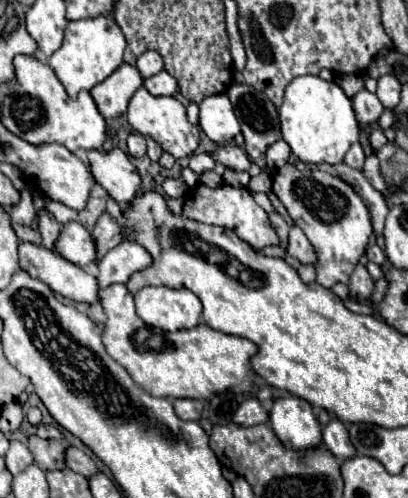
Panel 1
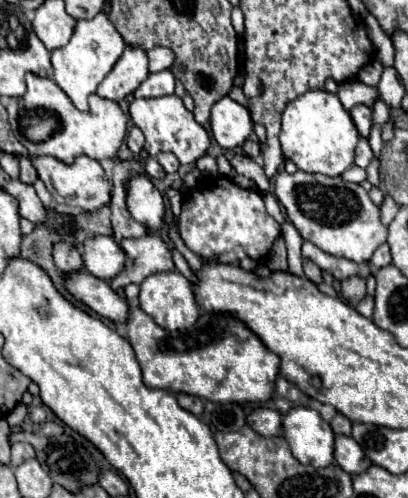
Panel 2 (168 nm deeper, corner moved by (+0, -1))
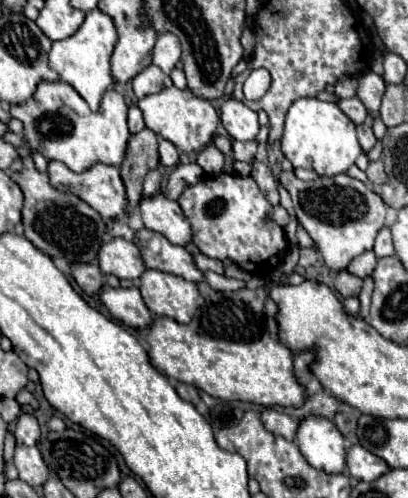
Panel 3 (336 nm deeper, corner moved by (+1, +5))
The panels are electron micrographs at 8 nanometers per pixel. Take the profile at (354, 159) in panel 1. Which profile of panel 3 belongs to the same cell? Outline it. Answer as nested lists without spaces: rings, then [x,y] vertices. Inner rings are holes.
[[[359,124],[357,126],[357,138],[359,138],[359,146],[361,146],[361,150],[367,154],[373,146],[375,146],[375,136],[373,136],[373,130],[371,130],[371,126],[367,126],[367,124]]]

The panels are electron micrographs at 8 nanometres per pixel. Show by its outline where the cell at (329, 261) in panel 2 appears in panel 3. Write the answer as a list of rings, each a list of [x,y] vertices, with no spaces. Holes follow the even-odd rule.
[[[363,252],[349,262],[347,272],[355,274],[359,278],[367,278],[367,276],[371,276],[371,272],[375,268],[375,262],[377,262],[377,256],[373,252]]]

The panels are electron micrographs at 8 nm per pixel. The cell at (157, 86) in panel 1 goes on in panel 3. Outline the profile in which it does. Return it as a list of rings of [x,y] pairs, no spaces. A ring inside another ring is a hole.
[[[147,66],[143,72],[139,72],[135,78],[133,78],[133,92],[137,98],[143,98],[143,96],[149,96],[149,94],[155,94],[163,88],[169,88],[173,86],[171,78],[159,70],[157,66]]]

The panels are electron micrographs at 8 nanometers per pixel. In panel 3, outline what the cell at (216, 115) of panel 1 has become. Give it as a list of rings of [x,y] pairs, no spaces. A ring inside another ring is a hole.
[[[227,98],[221,104],[221,122],[227,130],[227,134],[233,140],[255,140],[259,132],[259,122],[257,122],[257,112],[249,110],[243,102],[235,98]]]

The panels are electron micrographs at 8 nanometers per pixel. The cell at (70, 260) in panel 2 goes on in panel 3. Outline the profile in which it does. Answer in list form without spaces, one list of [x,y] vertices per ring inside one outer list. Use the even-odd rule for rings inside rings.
[[[75,262],[71,264],[71,274],[75,278],[75,282],[83,288],[85,294],[89,296],[95,296],[99,292],[99,288],[103,286],[103,276],[99,274],[99,266],[97,262],[89,262],[89,264],[81,264],[81,262]]]

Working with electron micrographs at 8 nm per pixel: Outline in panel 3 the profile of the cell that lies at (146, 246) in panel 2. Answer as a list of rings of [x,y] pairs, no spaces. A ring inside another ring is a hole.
[[[141,228],[135,232],[135,244],[139,246],[145,268],[177,274],[191,282],[203,280],[203,272],[197,270],[197,266],[193,264],[193,256],[183,246],[171,244],[163,234]],[[149,242],[157,242],[157,246],[151,248]]]

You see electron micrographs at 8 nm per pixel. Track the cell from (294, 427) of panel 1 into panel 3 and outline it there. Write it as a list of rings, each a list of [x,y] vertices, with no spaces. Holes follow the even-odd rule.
[[[309,414],[299,422],[297,436],[299,452],[317,470],[329,474],[343,472],[345,468],[345,438],[329,418]]]

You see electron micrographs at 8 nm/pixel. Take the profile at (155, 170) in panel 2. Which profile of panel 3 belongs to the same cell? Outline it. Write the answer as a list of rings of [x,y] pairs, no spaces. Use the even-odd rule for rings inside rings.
[[[153,168],[153,170],[149,170],[149,172],[147,172],[147,176],[145,176],[145,188],[143,188],[145,196],[151,196],[151,194],[159,192],[161,178],[163,178],[163,172],[161,172],[159,168]]]

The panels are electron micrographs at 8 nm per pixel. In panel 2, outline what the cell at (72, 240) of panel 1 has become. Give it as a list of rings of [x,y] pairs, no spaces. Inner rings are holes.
[[[96,236],[84,242],[84,268],[102,280],[110,280],[124,270],[126,254],[112,236]]]

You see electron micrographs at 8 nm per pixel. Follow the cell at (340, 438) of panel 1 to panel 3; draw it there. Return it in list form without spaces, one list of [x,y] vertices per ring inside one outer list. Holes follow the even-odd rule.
[[[353,444],[347,450],[347,470],[349,470],[349,476],[353,476],[355,480],[371,482],[381,474],[385,474],[389,466],[379,456],[367,452],[361,444]]]

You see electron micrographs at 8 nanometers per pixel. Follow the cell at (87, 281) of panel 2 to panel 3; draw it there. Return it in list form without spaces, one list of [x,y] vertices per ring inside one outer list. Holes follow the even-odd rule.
[[[103,284],[101,290],[97,292],[97,298],[101,300],[101,304],[105,304],[111,316],[123,322],[125,326],[145,328],[153,320],[149,308],[145,306],[135,286],[133,288],[111,288]]]

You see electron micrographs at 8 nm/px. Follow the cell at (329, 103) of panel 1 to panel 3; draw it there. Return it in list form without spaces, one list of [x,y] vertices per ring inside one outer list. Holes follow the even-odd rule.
[[[299,98],[291,104],[285,118],[285,130],[281,138],[281,148],[285,158],[291,160],[293,168],[315,170],[321,176],[335,176],[347,172],[361,154],[355,124],[343,114],[335,102],[325,102],[319,98]]]

